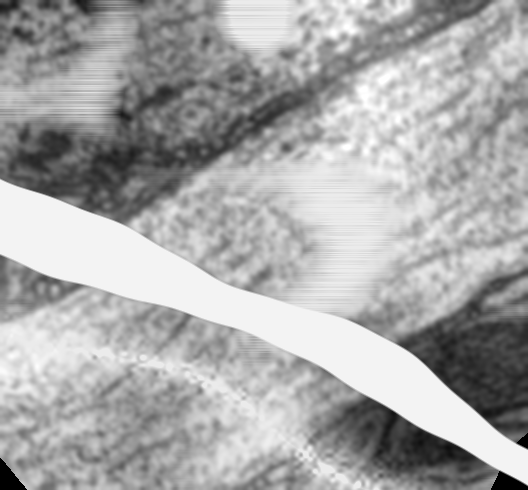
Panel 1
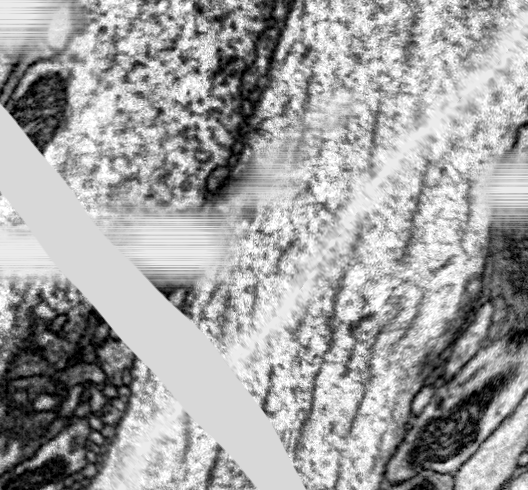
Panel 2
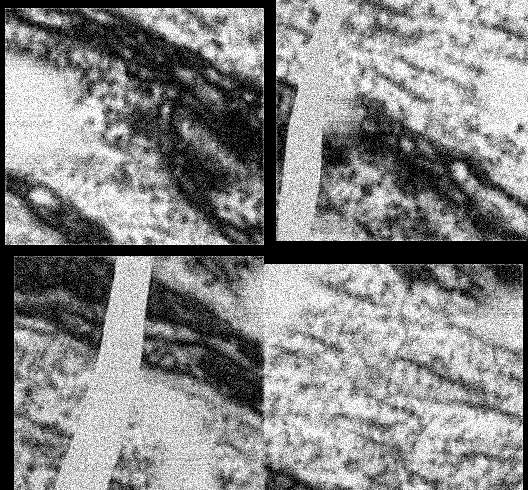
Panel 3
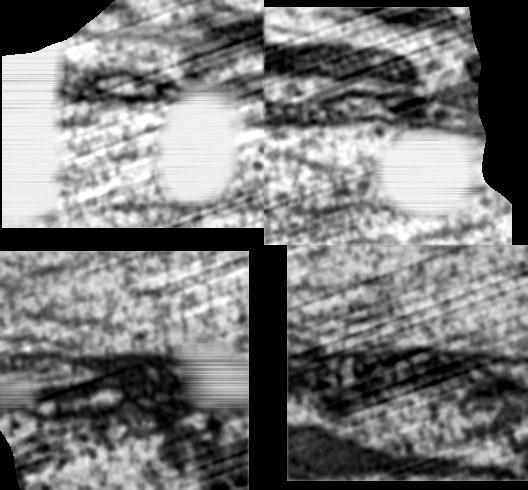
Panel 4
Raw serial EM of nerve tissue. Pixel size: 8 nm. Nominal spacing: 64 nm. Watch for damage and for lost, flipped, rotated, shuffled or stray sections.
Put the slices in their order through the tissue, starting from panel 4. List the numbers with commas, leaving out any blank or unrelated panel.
4, 3, 2, 1

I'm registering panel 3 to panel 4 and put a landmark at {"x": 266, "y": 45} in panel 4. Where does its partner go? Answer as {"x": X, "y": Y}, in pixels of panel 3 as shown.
{"x": 109, "y": 269}

